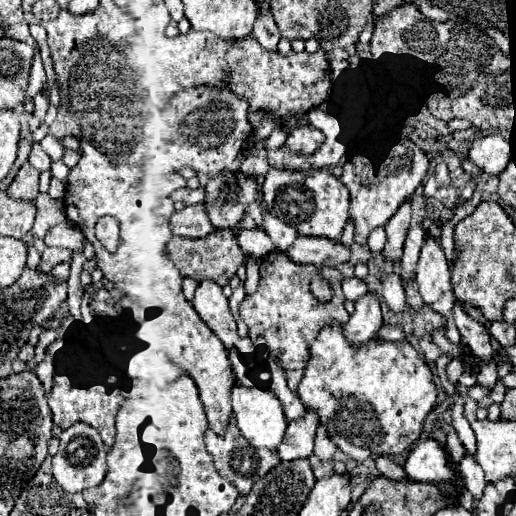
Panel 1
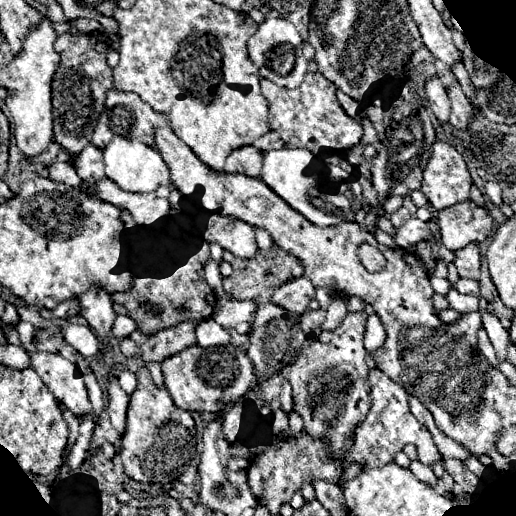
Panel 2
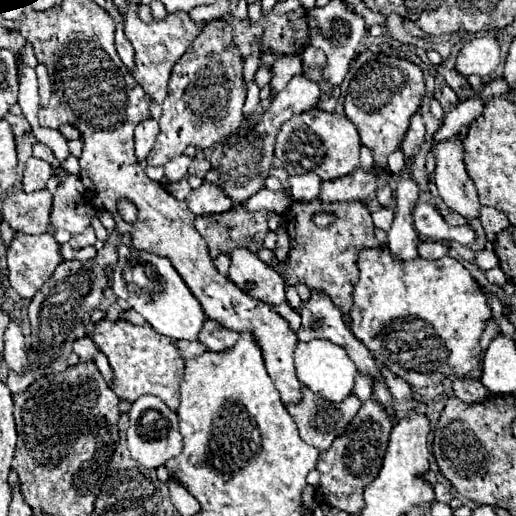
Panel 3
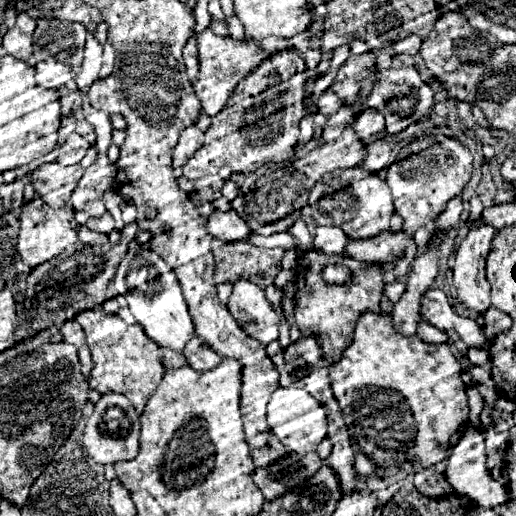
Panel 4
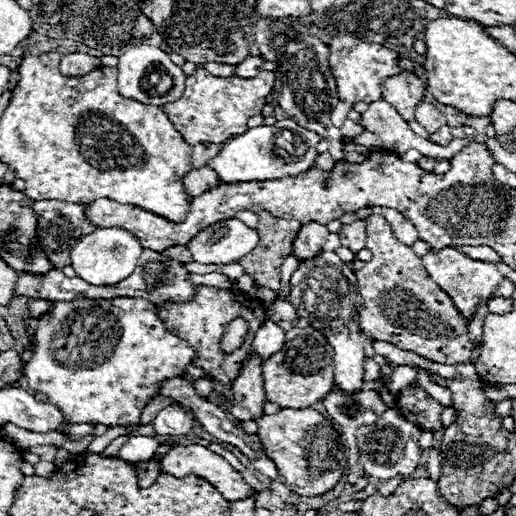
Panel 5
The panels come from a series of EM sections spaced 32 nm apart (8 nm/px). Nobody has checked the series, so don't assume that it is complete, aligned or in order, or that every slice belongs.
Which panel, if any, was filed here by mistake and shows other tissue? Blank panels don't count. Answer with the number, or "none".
none

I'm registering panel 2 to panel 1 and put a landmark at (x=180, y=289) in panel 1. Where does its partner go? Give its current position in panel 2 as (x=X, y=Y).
(x=269, y=234)

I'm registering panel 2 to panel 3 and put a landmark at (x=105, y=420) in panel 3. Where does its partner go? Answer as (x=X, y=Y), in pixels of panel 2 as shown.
(x=328, y=51)

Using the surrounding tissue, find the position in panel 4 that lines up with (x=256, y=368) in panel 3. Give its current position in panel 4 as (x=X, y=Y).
(x=229, y=399)

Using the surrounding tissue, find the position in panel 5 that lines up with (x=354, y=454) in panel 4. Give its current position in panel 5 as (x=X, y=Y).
(x=57, y=300)

